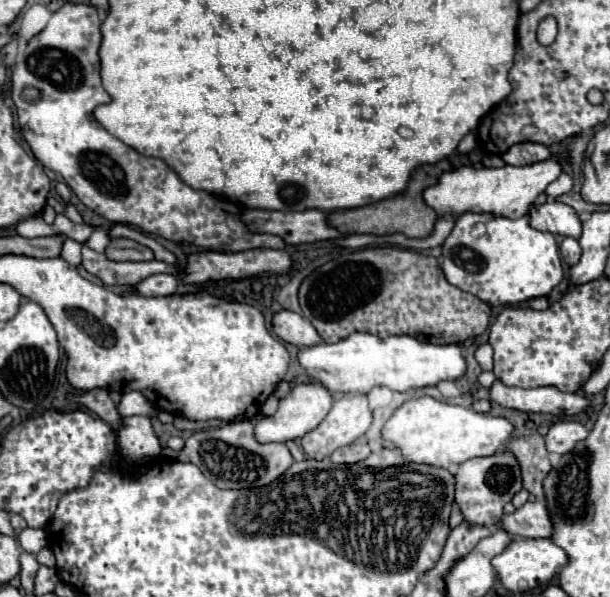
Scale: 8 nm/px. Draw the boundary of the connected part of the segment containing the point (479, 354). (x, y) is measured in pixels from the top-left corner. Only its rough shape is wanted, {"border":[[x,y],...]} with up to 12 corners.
{"border":[[489,344],[477,346],[475,360],[483,370],[491,370],[493,350]]}

